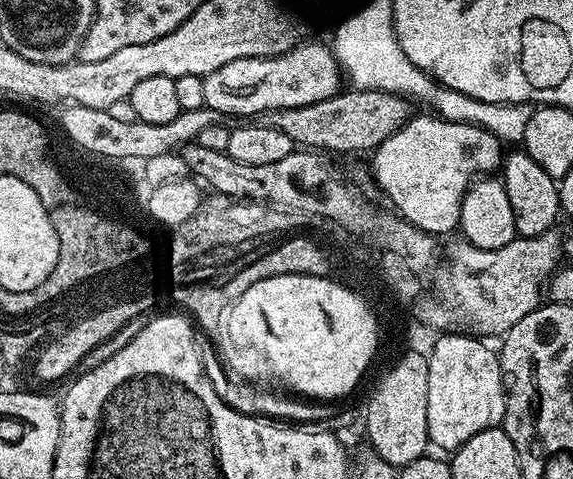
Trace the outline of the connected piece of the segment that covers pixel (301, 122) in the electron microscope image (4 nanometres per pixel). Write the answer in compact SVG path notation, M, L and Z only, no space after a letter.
M376 88L369 90L349 90L339 92L336 97L328 98L322 102L316 102L303 108L287 108L286 110L271 110L267 114L260 115L260 125L270 126L279 132L287 132L291 140L298 147L308 148L314 152L330 152L334 150L337 154L353 154L356 150L373 150L376 146L381 146L389 139L393 133L400 130L411 117L409 111L410 103L396 95L387 94Z

